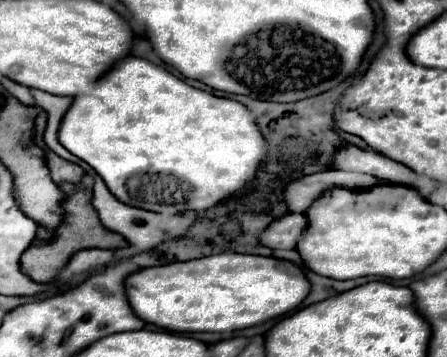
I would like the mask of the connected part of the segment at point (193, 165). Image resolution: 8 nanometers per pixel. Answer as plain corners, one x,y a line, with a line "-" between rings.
137,56
125,58
91,92
75,98
67,118
63,118
63,128
59,128
59,140
103,178
115,198
157,214
199,214
213,208
249,184
267,158
267,140
247,106
197,90
163,66

